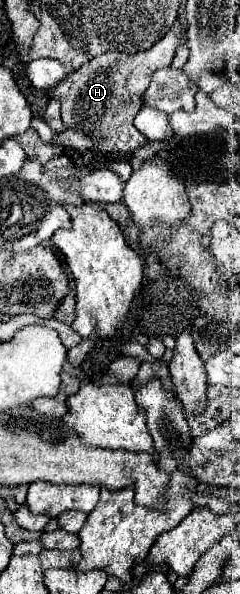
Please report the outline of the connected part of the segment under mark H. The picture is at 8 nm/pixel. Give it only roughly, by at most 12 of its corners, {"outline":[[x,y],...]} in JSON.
{"outline":[[183,41],[93,57],[49,89],[65,127],[101,153],[149,141],[133,119]]}

